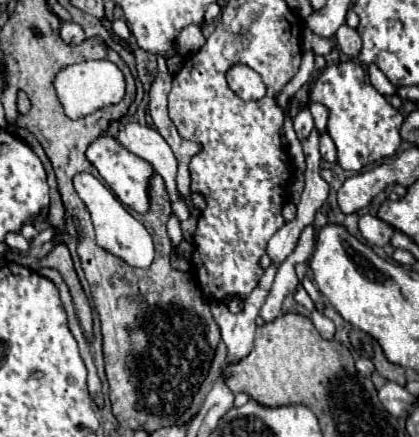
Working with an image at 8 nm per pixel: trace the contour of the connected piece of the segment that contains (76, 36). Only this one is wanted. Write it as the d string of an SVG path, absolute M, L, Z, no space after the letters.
M68 21L68 23L62 23L60 37L66 45L80 45L84 41L84 31L76 23Z

